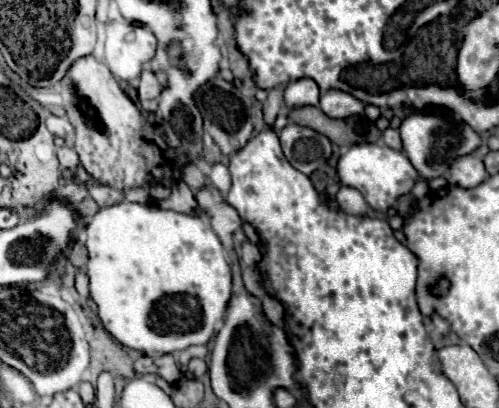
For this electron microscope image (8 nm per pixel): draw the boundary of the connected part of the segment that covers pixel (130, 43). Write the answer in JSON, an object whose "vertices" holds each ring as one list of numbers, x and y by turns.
{"vertices":[[112,22,106,26,106,64,116,78,138,78,144,64,154,56,156,38,144,26]]}

